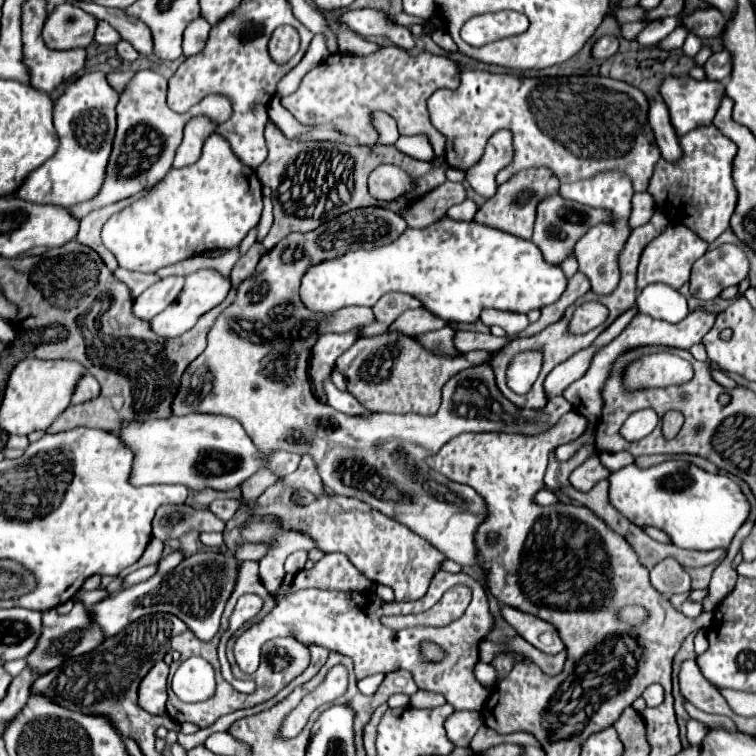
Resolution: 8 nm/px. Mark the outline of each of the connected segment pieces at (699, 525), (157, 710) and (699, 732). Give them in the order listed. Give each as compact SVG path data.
M666 461L650 469L628 465L614 471L608 481L608 501L614 509L638 527L662 529L682 549L726 549L750 511L744 493L730 477L712 475L684 461Z
M158 661L142 679L138 689L138 705L144 711L152 715L166 713L166 677L168 665L164 661Z
M690 719L688 725L686 725L686 737L688 737L688 743L690 743L690 745L698 745L700 739L704 739L704 731L706 731L706 729L708 729L708 727L706 727L704 723Z

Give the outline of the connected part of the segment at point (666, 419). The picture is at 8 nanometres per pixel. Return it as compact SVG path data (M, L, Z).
M668 411L668 413L662 417L664 437L674 437L674 435L680 431L680 425L682 425L682 415L680 415L680 411Z

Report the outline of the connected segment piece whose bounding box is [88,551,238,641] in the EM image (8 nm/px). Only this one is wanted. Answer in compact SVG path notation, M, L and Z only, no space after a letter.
M202 551L184 559L176 569L168 573L152 575L144 583L138 583L114 595L108 595L106 599L98 601L88 613L92 621L100 625L104 639L118 635L128 623L144 615L172 613L178 619L182 619L188 625L188 629L196 633L198 639L210 641L218 633L224 605L236 585L236 565L238 561L232 557L232 553Z

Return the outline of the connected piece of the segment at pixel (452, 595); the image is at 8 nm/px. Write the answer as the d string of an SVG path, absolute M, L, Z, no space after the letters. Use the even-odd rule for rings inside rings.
M457 585L454 589L446 591L444 597L428 611L418 615L404 615L404 617L384 617L382 623L388 627L404 629L414 625L430 625L430 627L444 627L452 621L456 621L468 607L472 597L470 588L465 585Z

